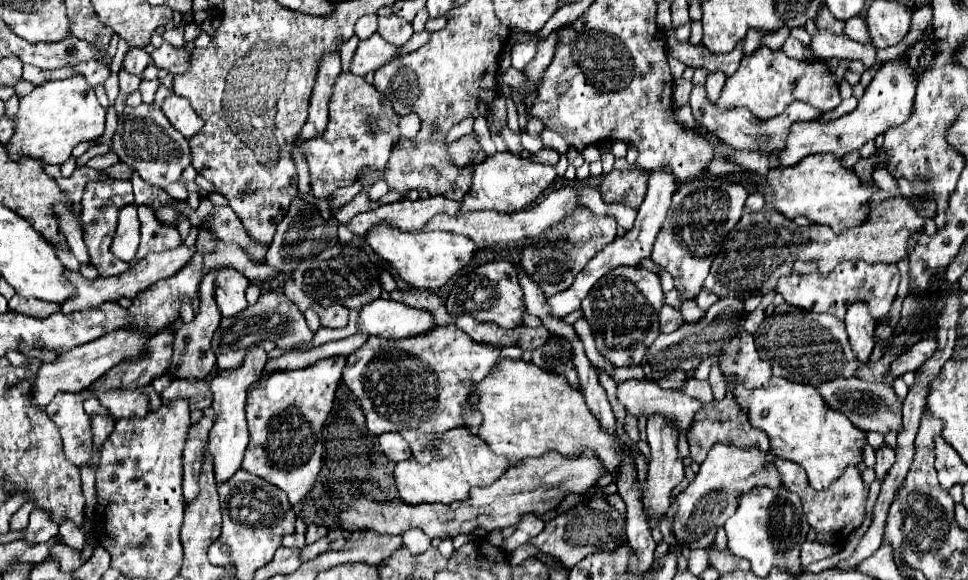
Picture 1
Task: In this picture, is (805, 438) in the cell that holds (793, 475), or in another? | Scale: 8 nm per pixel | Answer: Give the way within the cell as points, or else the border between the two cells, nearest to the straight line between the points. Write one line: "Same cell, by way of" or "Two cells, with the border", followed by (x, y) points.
Two cells, with the border (774, 456), (798, 463), (805, 469), (809, 483), (816, 490), (829, 488), (830, 484), (844, 473), (846, 466), (857, 466)

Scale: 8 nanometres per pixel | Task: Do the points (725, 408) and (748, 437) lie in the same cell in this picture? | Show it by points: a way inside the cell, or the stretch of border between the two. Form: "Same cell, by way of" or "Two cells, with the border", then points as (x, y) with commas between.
Same cell, by way of (739, 428)

